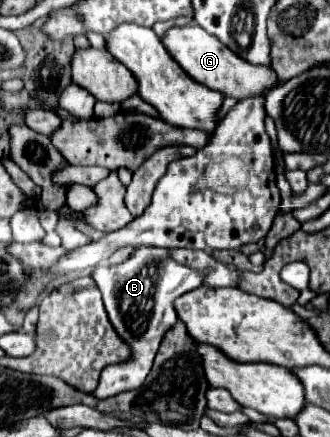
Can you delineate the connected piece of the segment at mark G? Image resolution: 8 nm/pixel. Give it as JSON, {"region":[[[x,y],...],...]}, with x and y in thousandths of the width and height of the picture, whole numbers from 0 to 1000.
{"region":[[[594,55],[558,59],[558,64],[521,64],[491,87],[491,101],[515,119],[521,133],[588,178],[594,188],[630,197],[636,206],[661,206],[679,220],[697,220],[709,229],[733,229],[745,220],[782,220],[824,197],[836,197],[836,165],[818,151],[758,146],[733,137],[721,124],[709,124],[691,105],[679,105],[661,87],[636,82],[624,69],[612,69]]]}

